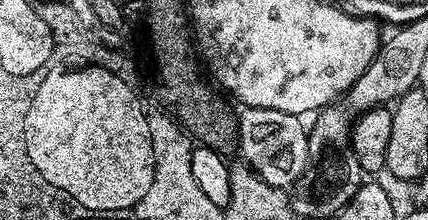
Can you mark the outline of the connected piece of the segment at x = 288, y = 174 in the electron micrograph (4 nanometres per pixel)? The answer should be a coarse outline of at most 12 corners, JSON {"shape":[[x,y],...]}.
{"shape":[[244,107],[240,157],[286,189],[308,164],[298,115]]}

